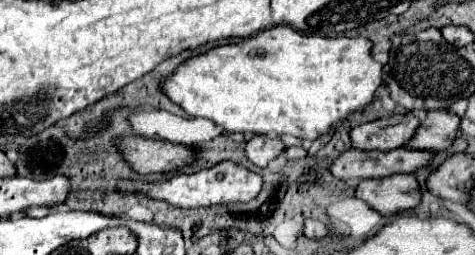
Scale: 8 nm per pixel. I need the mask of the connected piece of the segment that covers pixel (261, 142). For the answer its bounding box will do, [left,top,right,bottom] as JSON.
[244,135,286,167]

